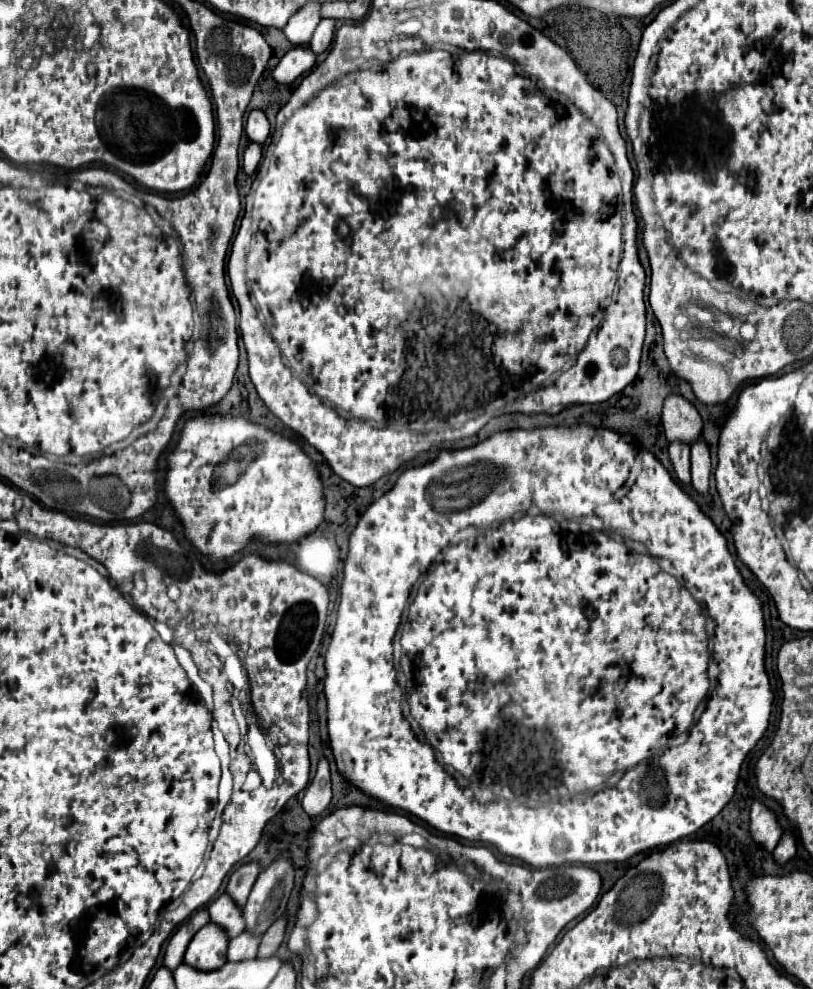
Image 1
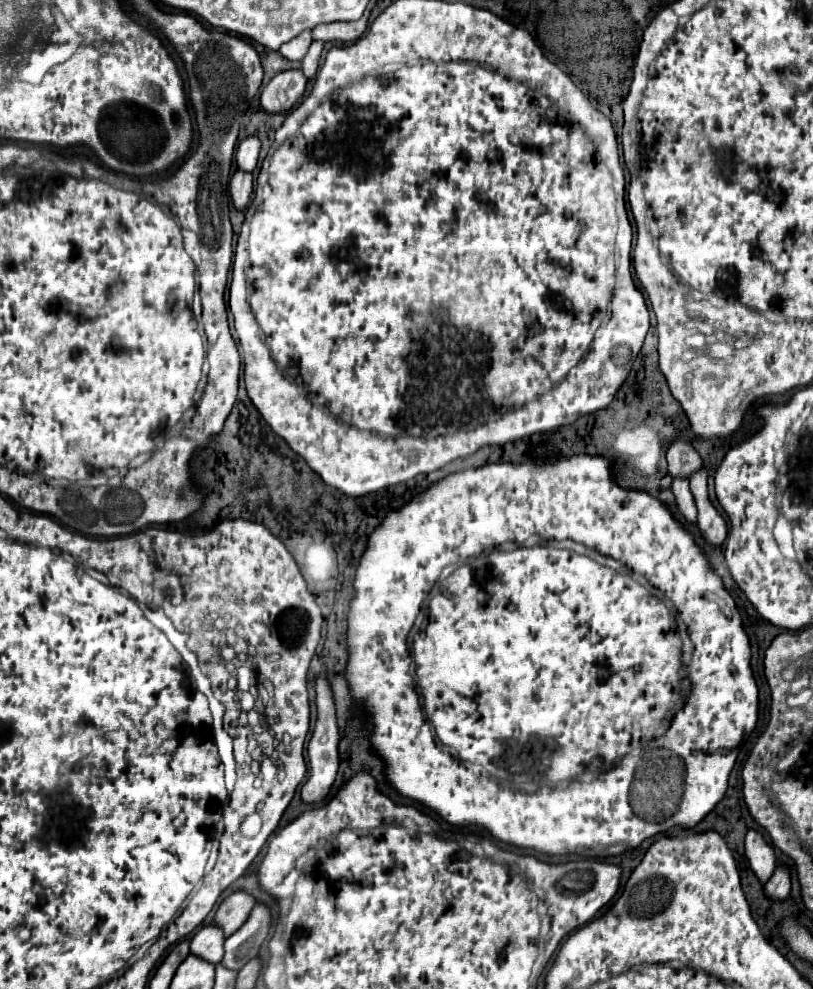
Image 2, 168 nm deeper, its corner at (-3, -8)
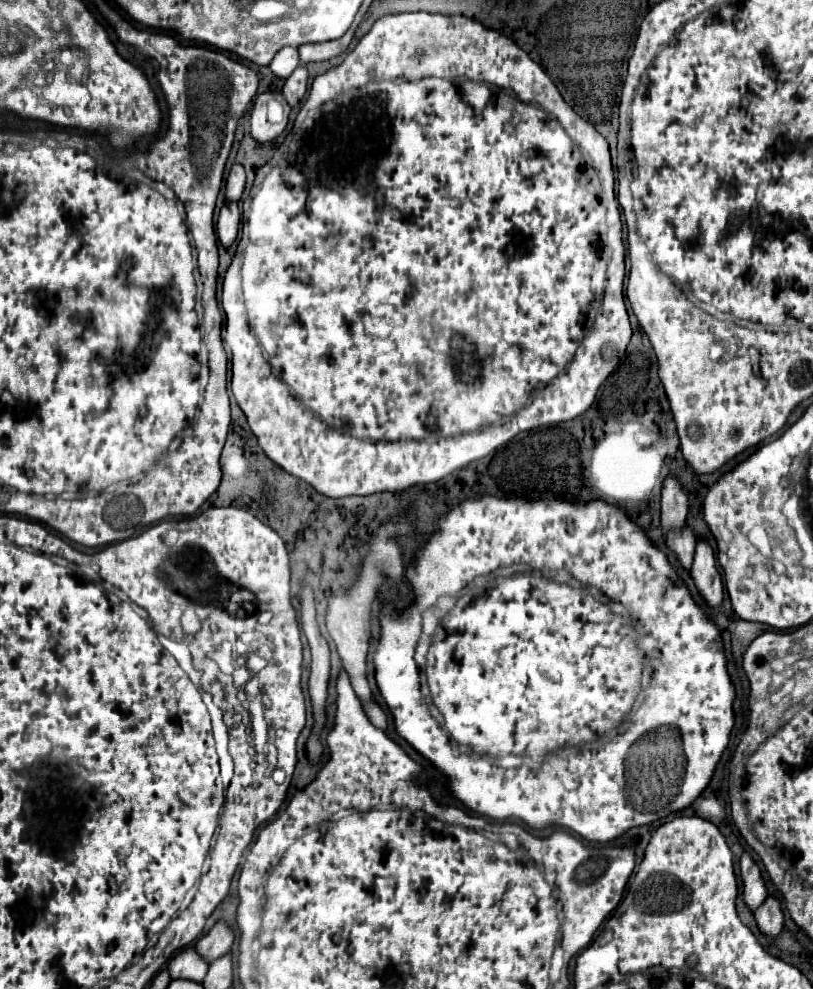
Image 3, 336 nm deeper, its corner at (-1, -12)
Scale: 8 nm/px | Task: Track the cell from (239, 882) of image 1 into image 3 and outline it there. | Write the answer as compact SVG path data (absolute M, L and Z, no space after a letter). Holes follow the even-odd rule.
M217 921L213 925L213 929L195 943L195 947L211 963L211 961L219 959L221 955L229 953L233 941L235 941L235 931L229 927L229 923Z

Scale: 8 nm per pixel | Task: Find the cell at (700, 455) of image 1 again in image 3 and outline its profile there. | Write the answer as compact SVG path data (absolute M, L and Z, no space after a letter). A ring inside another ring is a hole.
M707 539L697 541L695 559L691 565L691 577L693 577L699 593L703 595L703 599L711 607L717 607L723 599L723 583L721 583L721 575L717 569L713 549L711 549Z

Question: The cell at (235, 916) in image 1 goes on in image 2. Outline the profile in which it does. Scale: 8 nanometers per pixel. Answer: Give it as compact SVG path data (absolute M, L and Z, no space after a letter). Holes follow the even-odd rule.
M207 925L191 937L189 953L211 965L217 965L219 959L223 957L223 943L225 943L223 931L219 931L219 927L215 925Z

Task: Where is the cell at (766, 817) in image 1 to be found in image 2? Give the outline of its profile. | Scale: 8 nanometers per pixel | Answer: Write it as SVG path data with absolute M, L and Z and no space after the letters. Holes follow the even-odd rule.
M747 831L745 837L745 857L749 859L749 865L755 873L755 877L759 879L761 885L765 885L769 881L769 877L775 871L775 855L773 849L765 843L763 835L759 831Z

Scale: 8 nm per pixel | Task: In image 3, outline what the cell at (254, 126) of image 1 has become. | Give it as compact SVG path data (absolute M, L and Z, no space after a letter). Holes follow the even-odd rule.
M237 163L237 165L231 167L231 171L229 171L227 185L225 185L225 195L227 195L227 199L231 199L231 201L239 201L241 195L243 195L243 191L245 191L245 169L243 169L243 165Z

